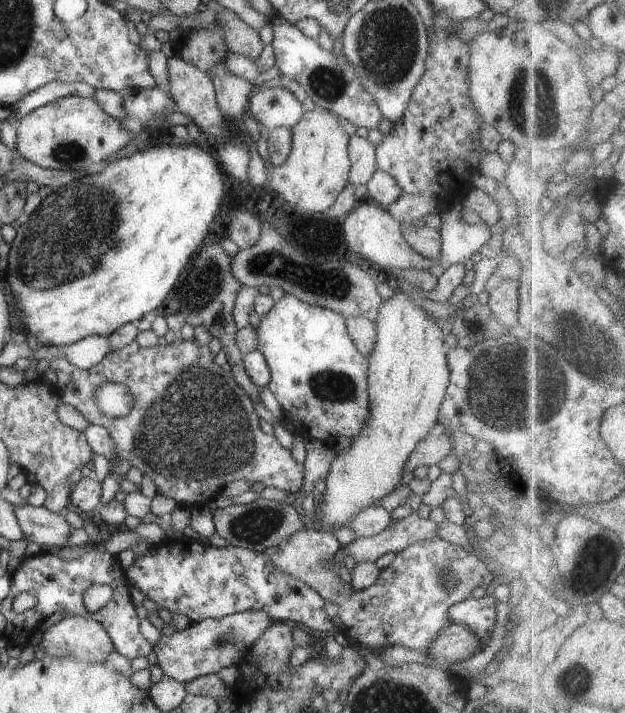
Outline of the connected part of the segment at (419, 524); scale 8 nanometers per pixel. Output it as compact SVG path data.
M417 512L399 520L371 537L360 537L345 546L348 556L356 563L375 563L387 552L398 552L418 539L437 536L437 524L430 519L422 519Z

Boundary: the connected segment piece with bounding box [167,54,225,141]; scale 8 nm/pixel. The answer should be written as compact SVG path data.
M178 54L167 58L167 71L169 72L169 94L174 99L176 111L189 116L200 127L204 140L213 141L216 124L222 125L225 117L217 107L215 88L210 74L188 65Z

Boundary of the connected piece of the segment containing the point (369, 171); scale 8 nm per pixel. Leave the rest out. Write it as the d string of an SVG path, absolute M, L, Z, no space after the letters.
M357 135L351 136L348 144L351 162L348 182L355 188L360 184L366 184L377 169L375 144Z

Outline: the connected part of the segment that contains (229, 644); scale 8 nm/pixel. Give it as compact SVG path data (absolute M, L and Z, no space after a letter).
M242 611L221 619L204 619L191 622L189 628L173 635L162 635L153 651L163 674L182 684L209 674L216 674L226 666L240 665L252 643L262 636L273 620L262 611Z

